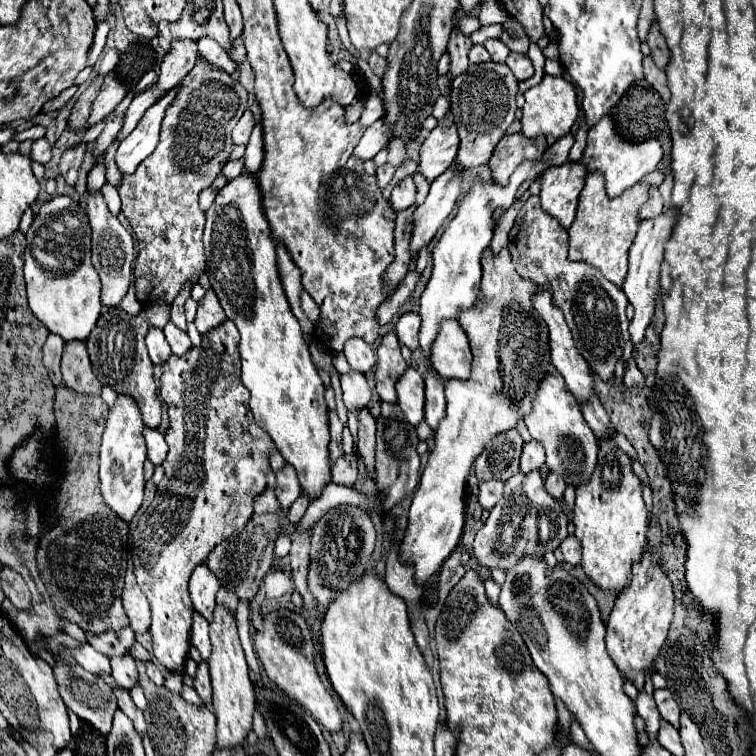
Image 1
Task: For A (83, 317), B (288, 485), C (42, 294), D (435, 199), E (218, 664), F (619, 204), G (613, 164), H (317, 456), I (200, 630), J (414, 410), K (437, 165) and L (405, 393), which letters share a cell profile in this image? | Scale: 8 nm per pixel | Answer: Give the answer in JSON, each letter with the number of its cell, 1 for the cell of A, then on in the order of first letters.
{"A":1,"B":2,"C":1,"D":3,"E":4,"F":5,"G":6,"H":7,"I":8,"J":9,"K":10,"L":9}

